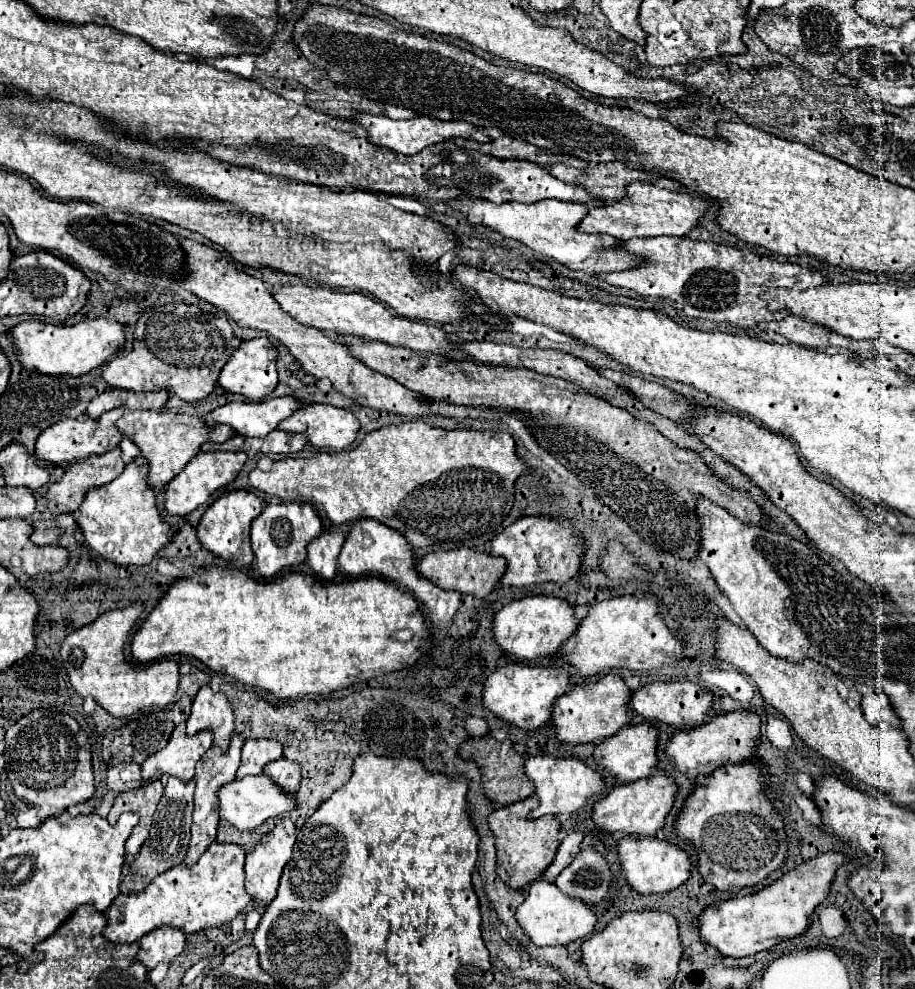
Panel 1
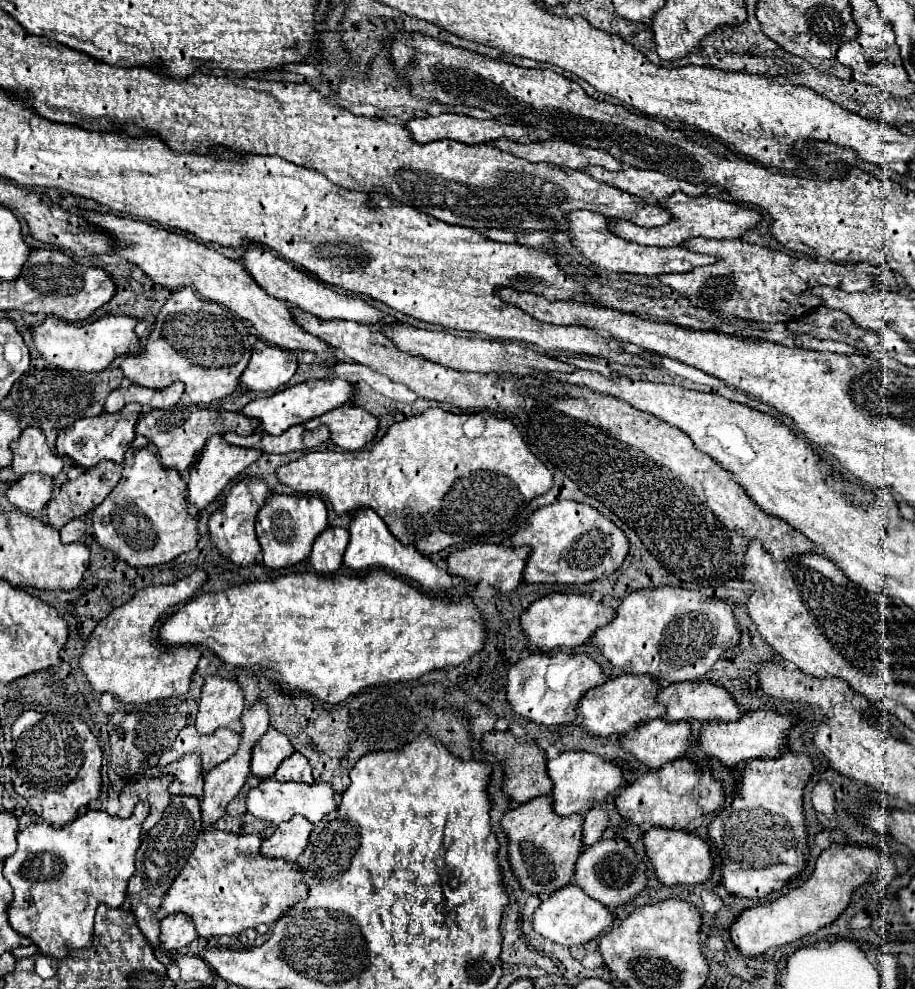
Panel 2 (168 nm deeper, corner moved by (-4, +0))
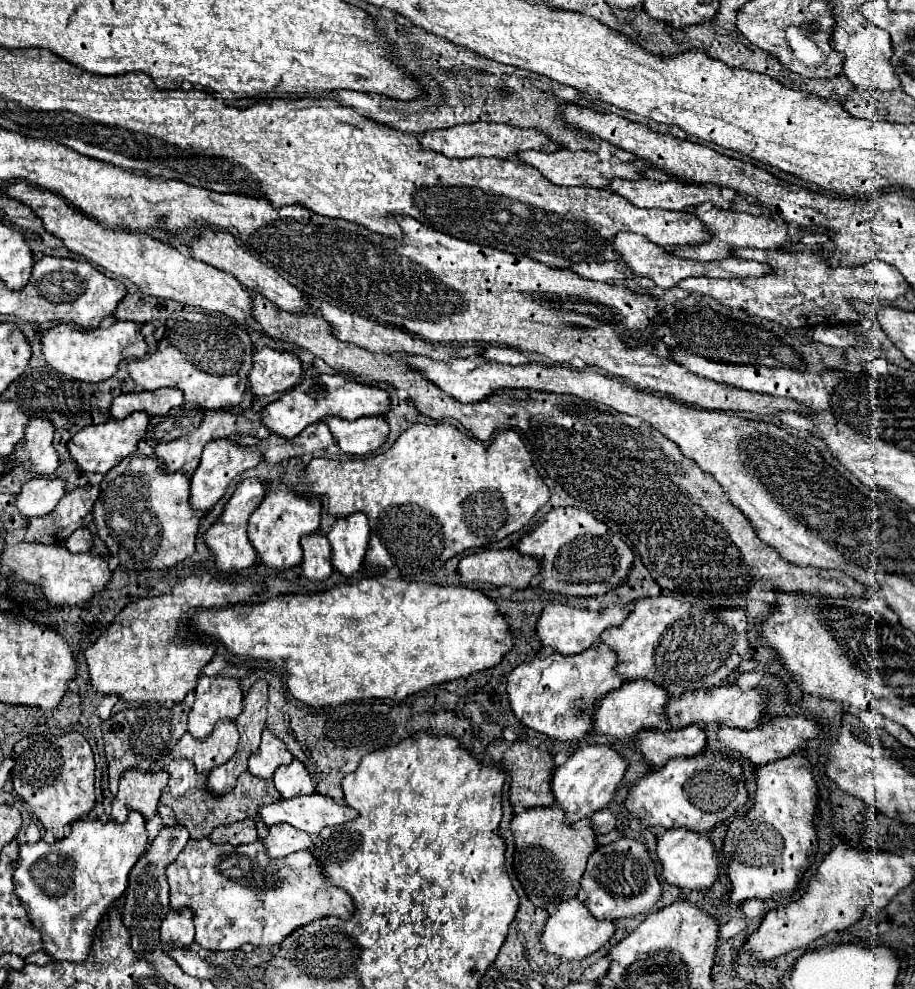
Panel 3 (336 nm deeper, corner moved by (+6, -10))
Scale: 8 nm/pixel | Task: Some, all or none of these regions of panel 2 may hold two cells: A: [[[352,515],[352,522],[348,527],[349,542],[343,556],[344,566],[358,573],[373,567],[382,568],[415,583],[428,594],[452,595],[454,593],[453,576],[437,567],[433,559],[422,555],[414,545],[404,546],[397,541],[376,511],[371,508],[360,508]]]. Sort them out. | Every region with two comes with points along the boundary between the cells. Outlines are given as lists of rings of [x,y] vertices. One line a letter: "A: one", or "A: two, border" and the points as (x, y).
A: one

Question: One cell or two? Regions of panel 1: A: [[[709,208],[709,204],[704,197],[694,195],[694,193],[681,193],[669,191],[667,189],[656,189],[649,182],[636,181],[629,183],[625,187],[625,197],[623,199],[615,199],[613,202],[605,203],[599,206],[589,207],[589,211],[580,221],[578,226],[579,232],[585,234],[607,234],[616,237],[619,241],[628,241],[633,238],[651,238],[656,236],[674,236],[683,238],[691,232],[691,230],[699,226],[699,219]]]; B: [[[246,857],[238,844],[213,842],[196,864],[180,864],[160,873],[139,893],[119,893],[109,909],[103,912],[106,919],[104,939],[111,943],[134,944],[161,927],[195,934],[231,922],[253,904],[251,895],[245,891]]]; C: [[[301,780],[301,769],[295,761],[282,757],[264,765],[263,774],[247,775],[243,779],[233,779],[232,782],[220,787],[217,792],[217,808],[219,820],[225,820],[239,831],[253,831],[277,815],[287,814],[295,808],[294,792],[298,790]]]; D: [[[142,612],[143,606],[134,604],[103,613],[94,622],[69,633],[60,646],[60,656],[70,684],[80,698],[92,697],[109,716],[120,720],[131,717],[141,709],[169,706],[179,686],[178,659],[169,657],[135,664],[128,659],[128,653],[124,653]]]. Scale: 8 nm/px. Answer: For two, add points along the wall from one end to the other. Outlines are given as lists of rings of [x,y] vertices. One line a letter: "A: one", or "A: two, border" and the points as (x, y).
A: one
B: one
C: two, border (263, 774), (282, 790), (292, 794)
D: one

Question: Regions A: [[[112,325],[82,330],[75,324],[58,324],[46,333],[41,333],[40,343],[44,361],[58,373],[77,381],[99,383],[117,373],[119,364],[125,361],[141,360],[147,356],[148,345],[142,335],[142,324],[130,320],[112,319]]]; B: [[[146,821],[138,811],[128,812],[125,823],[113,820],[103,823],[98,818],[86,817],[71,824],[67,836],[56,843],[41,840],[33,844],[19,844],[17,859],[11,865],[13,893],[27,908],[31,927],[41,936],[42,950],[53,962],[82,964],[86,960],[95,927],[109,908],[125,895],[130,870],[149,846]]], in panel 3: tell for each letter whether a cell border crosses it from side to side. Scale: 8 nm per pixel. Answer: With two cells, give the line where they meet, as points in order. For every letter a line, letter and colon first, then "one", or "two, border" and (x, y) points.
A: one
B: one

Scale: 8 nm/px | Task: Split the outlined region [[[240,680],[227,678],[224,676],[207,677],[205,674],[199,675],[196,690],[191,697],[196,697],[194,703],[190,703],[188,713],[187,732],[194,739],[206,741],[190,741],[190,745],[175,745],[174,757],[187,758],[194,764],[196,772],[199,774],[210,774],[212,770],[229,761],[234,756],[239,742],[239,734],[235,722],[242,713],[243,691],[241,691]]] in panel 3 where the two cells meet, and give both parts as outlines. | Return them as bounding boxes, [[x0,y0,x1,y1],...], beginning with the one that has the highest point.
[[187,675,243,739],[174,721,239,774]]

